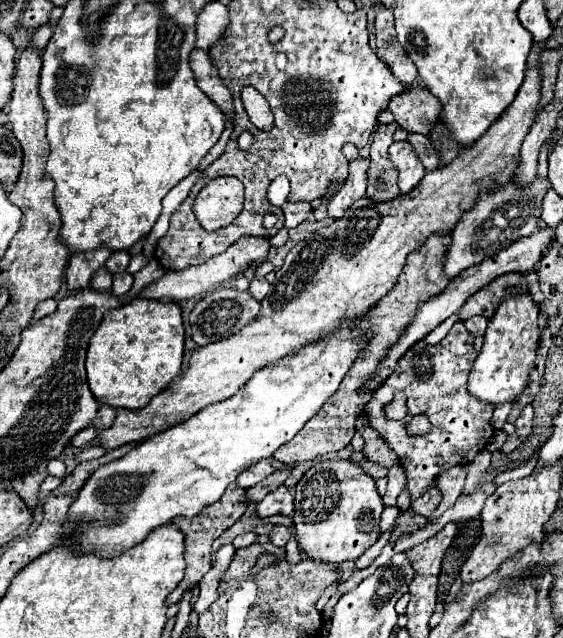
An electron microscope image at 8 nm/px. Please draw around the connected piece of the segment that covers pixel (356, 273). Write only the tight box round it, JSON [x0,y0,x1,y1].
[96,65,540,451]

